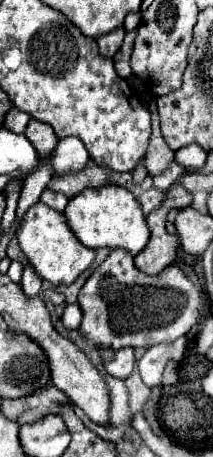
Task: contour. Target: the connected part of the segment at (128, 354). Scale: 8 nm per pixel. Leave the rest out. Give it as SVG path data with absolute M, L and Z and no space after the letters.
M131 347L119 349L117 353L113 353L109 349L101 349L99 353L101 353L103 365L109 375L119 377L119 379L127 379L131 375L131 371L135 367L135 353Z

